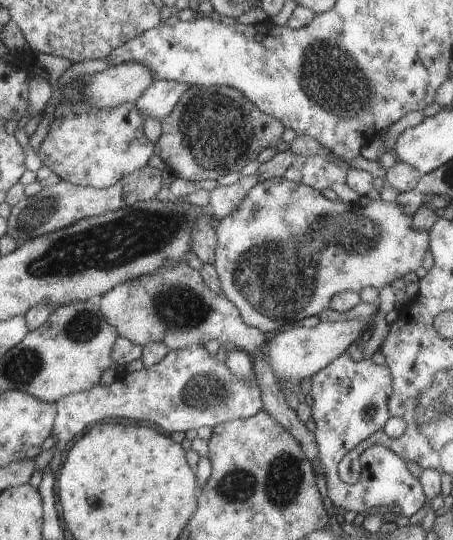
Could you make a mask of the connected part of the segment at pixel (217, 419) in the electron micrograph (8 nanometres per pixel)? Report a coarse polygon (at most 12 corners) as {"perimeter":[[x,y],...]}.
{"perimeter":[[202,344],[55,401],[63,446],[88,423],[132,419],[166,433],[262,409]]}

